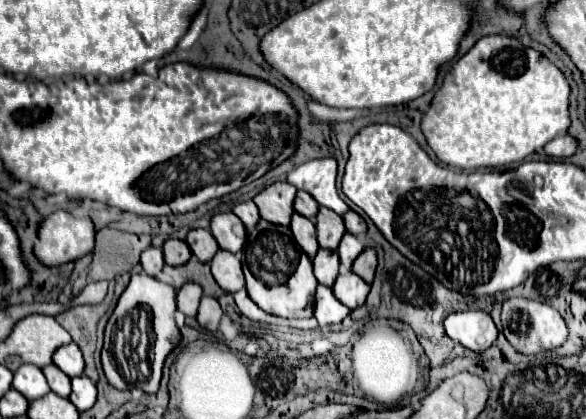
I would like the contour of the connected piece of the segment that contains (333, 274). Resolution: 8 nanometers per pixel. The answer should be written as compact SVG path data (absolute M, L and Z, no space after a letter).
M320 248L316 258L314 258L314 276L320 284L332 286L338 278L338 268L340 268L340 258L334 250L324 250Z

